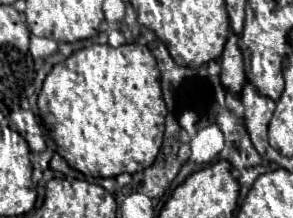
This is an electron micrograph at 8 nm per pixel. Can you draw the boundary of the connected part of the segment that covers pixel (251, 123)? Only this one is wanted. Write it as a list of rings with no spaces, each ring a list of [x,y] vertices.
[[[246,84],[242,90],[242,104],[244,104],[244,122],[246,130],[252,138],[252,144],[260,152],[262,158],[268,154],[268,122],[274,114],[276,104],[270,98],[260,96],[252,84]]]

